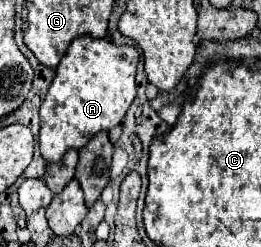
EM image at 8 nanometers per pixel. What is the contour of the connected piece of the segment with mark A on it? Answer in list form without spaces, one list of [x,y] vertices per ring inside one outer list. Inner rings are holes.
[[[78,36],[72,40],[68,52],[60,60],[56,68],[56,78],[40,106],[40,150],[42,158],[46,162],[58,162],[70,148],[80,150],[88,144],[88,140],[100,132],[100,130],[112,130],[114,126],[122,124],[130,104],[136,96],[136,66],[138,66],[140,54],[132,46],[116,46],[114,42],[108,42],[106,38],[94,40],[90,36]]]

